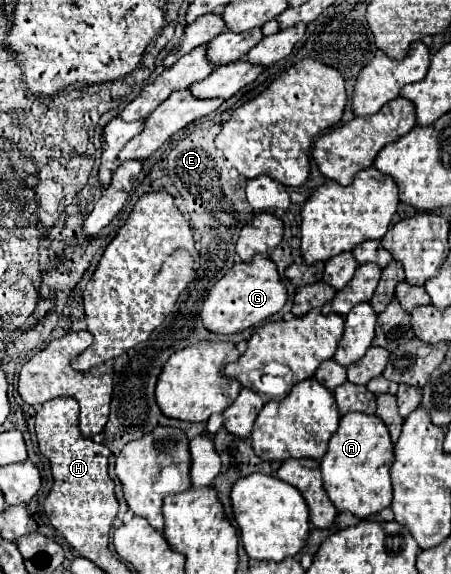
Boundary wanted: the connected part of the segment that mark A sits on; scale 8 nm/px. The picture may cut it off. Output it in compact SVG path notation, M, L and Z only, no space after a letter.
M345 415L329 441L327 455L321 459L323 489L339 513L349 511L357 519L367 519L391 505L391 463L393 443L389 431L385 431L385 423L375 415Z

